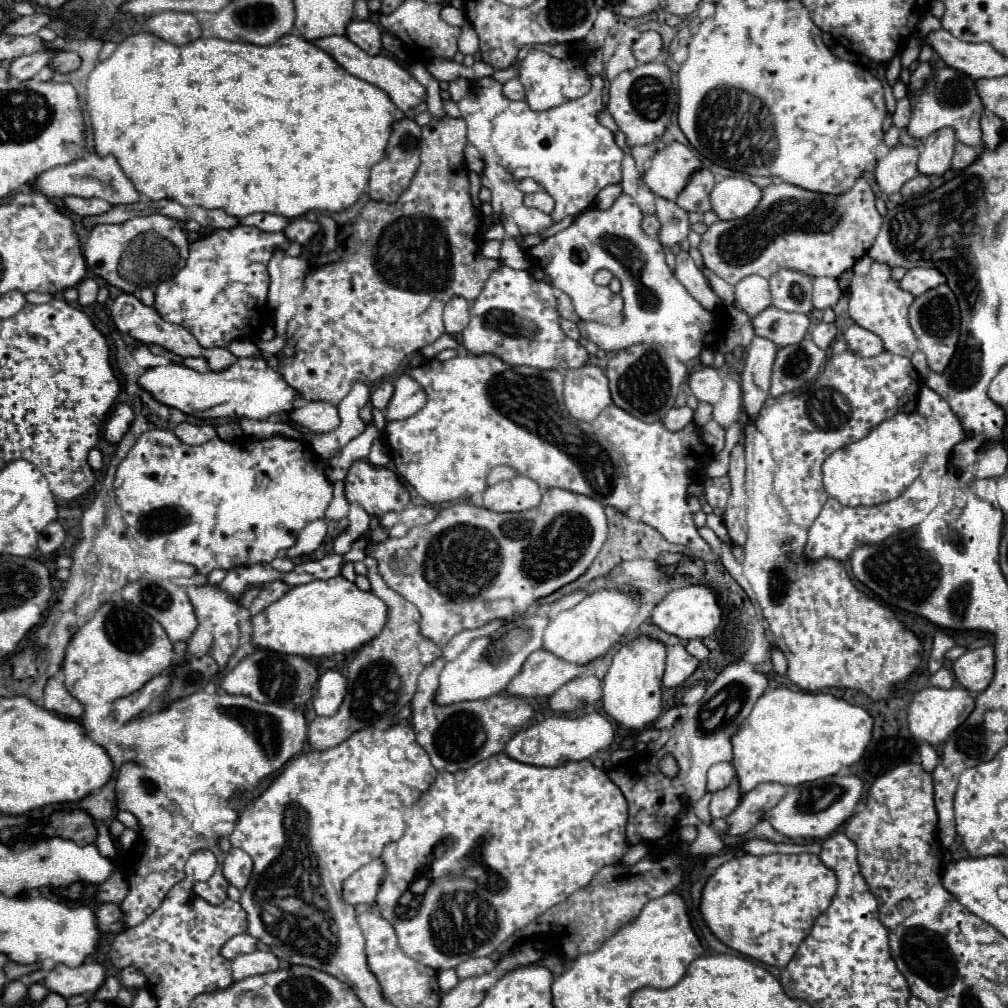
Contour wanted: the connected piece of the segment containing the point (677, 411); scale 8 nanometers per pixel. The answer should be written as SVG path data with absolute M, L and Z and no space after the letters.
M684 405L684 407L672 407L666 413L666 417L664 417L664 425L670 431L680 431L680 429L684 429L692 421L692 415L694 415L694 411L688 405Z

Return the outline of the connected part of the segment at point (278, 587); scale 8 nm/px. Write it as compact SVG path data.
M274 581L274 583L264 585L262 591L260 591L260 595L256 597L256 601L254 601L252 607L250 607L250 615L254 617L254 615L260 613L262 609L266 609L266 607L272 605L274 601L278 601L286 591L288 591L288 585L282 583L282 581Z

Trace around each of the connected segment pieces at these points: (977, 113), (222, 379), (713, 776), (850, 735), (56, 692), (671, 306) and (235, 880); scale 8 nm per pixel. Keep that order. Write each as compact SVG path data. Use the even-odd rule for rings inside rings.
M944 67L938 69L932 81L928 81L928 85L922 89L922 95L918 97L918 103L908 123L908 135L924 139L942 127L952 127L960 143L966 143L970 147L982 147L982 131L980 131L982 115L984 115L984 105L978 97L974 79L952 67Z
M262 357L238 359L234 365L222 371L198 373L186 365L166 365L148 369L140 381L146 391L154 395L156 401L176 407L182 413L194 415L198 419L216 417L248 417L248 419L268 419L272 415L284 415L294 409L294 401L300 393L292 389L280 373L276 373Z
M716 763L710 767L708 771L708 791L718 791L718 789L724 789L730 785L730 763Z
M786 687L766 691L732 737L732 765L742 793L760 783L802 785L836 775L842 767L860 761L872 739L872 725L874 719L868 711L828 693L806 693Z
M50 677L44 687L44 707L48 711L54 711L70 719L78 719L84 713L84 707L80 705L80 701L76 701L76 697L72 697L64 687L64 683L58 681L56 677Z
M620 195L616 201L614 201L614 205L610 207L610 209L606 209L606 211L600 211L600 209L588 209L588 211L584 211L568 229L564 229L564 231L560 231L560 233L556 233L554 237L550 237L550 239L546 239L544 243L540 243L540 245L536 245L536 247L532 247L530 249L530 255L532 255L532 259L534 259L534 263L540 263L540 267L542 267L542 271L546 273L546 279L554 285L554 287L558 287L558 289L562 289L566 295L570 295L570 299L572 299L572 303L574 303L574 309L576 309L576 313L578 313L578 317L582 319L580 323L578 323L578 327L580 327L580 335L582 337L586 337L588 341L594 341L600 349L604 349L606 353L614 353L614 351L622 351L622 349L626 349L626 347L630 347L630 345L636 345L636 343L658 343L658 345L666 345L668 349L670 349L670 355L674 355L674 357L678 357L680 361L690 361L690 359L694 359L694 357L698 357L700 355L700 351L702 351L702 347L708 347L708 345L712 345L716 339L718 339L718 313L714 313L714 311L708 311L708 309L704 309L686 289L684 289L684 285L680 285L680 281L674 277L674 273L668 267L665 261L665 252L664 245L660 243L660 233L658 233L658 239L652 239L652 237L648 237L642 229L640 229L640 223L642 223L642 211L640 211L640 207L636 205L636 201L630 197L630 195ZM614 255L636 255L638 257L638 261L640 261L640 269L636 269L636 273L628 273L628 269L616 269L616 273L614 273ZM570 257L580 257L582 259L582 265L574 265L574 261L570 259ZM600 269L608 269L614 277L618 277L620 279L620 283L622 283L622 291L620 291L620 295L624 297L620 297L620 295L614 295L608 287L600 287L600 285L596 285L594 281L592 281L592 277L594 277L594 273L596 271L600 271ZM622 305L624 305L624 323L622 323ZM622 323L622 325L620 325ZM604 325L612 325L612 327L616 327L616 325L620 325L620 327L616 327L616 329L610 329L610 327L604 327Z
M230 849L226 853L222 871L224 871L224 877L228 879L228 883L242 891L252 873L252 857L242 849Z

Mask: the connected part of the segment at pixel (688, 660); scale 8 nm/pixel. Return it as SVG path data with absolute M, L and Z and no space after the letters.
M674 645L668 647L668 657L666 657L666 673L664 673L664 687L678 687L682 685L700 665L696 657L692 657L684 645Z

